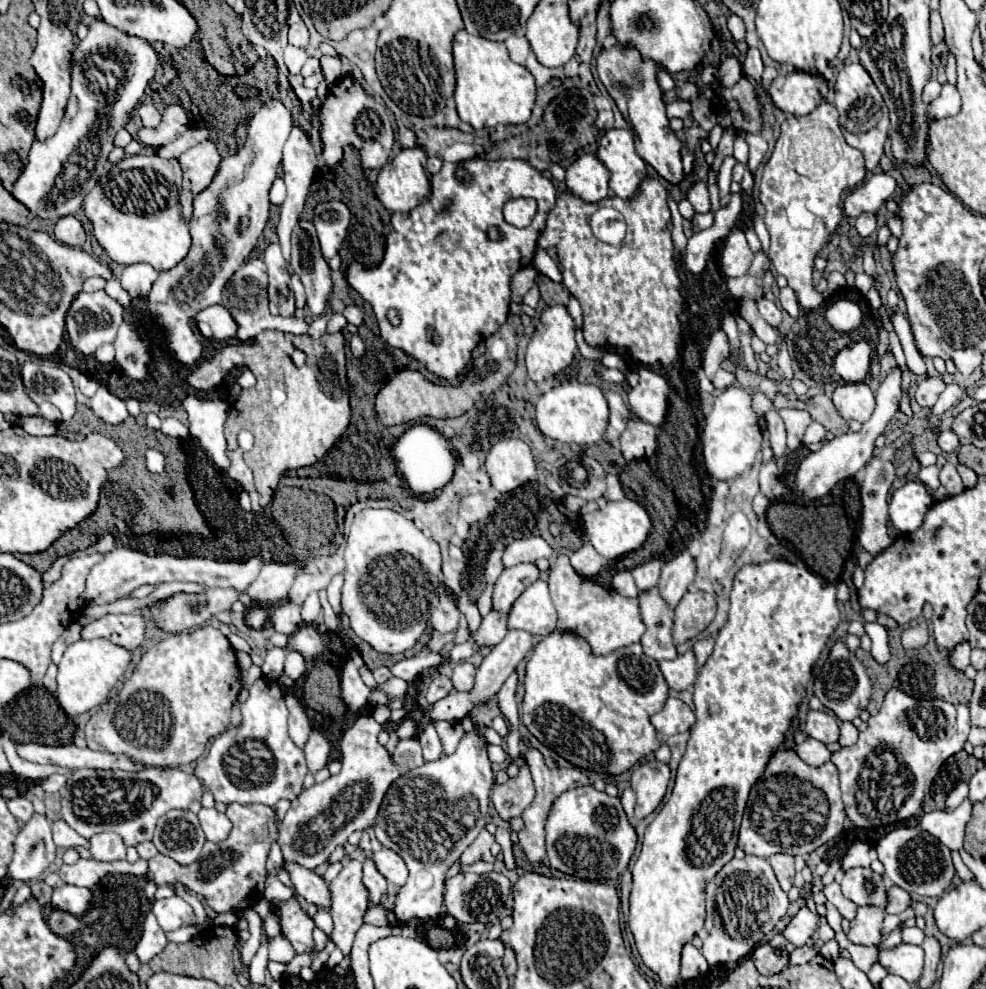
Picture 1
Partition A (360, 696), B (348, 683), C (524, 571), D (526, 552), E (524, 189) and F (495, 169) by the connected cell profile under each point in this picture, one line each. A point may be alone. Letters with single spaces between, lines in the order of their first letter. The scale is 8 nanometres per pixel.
A B
C
D
E F

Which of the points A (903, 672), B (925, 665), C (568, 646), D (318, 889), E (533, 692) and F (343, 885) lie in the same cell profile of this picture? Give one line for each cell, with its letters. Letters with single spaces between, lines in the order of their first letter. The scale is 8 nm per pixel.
A B
C E
D
F

